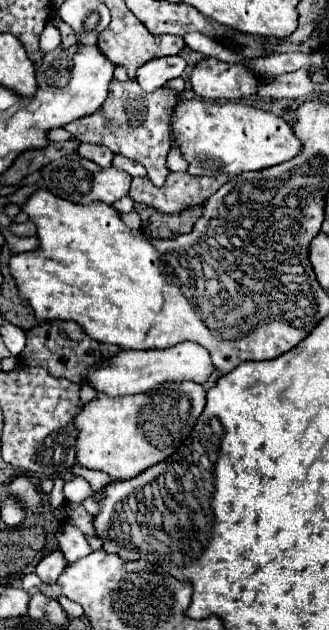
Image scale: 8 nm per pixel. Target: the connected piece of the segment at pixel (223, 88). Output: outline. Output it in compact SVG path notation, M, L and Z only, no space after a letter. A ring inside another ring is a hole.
M204 57L194 67L190 83L196 95L205 100L239 102L256 93L258 77L244 65Z

